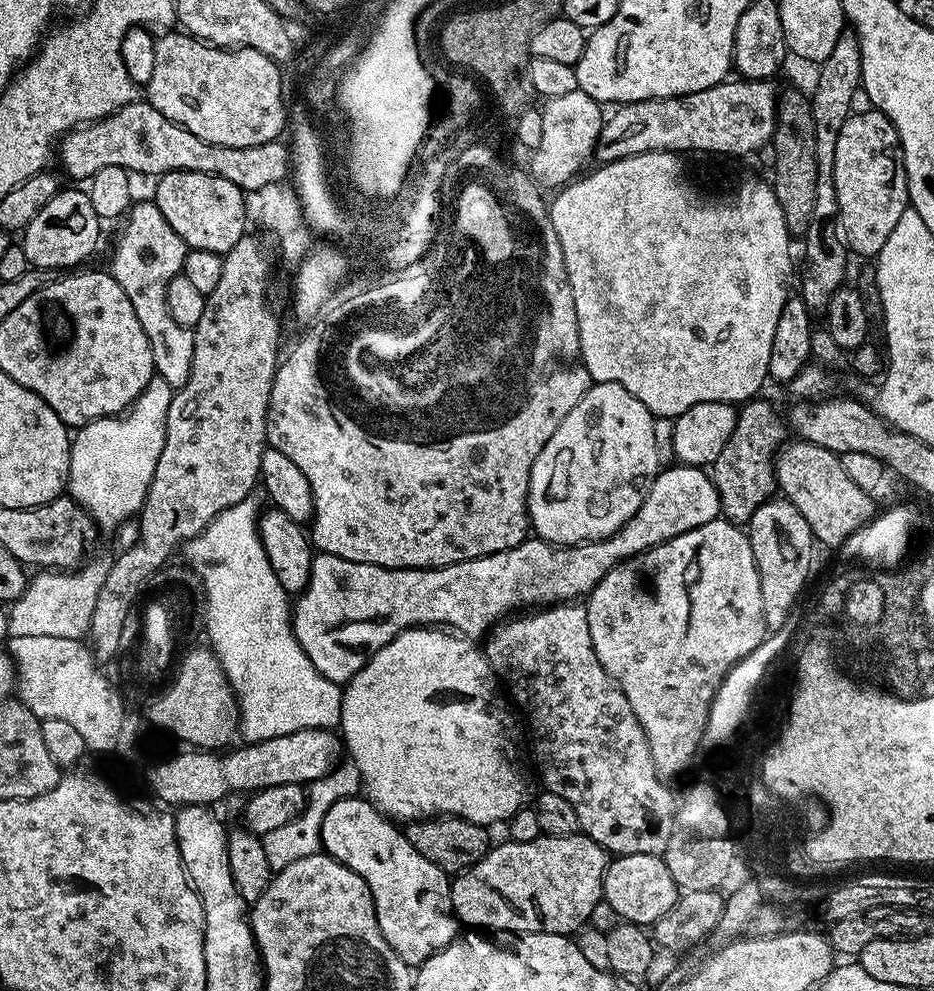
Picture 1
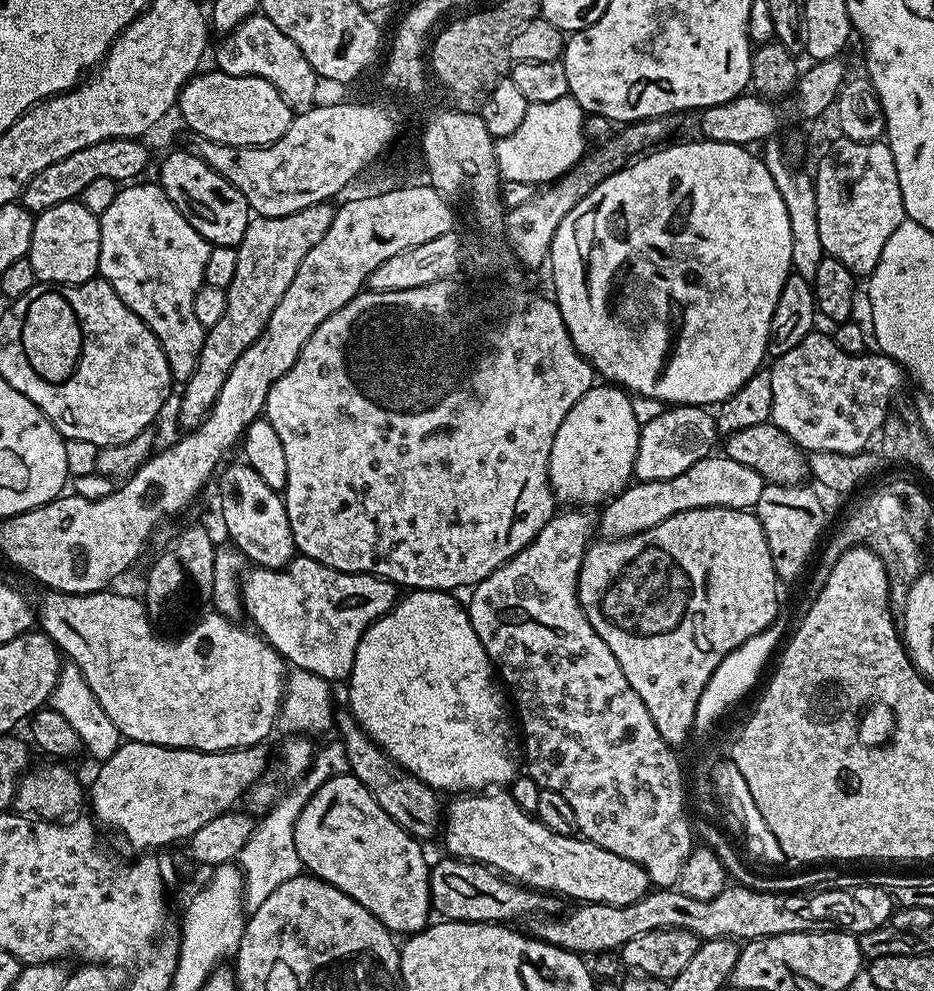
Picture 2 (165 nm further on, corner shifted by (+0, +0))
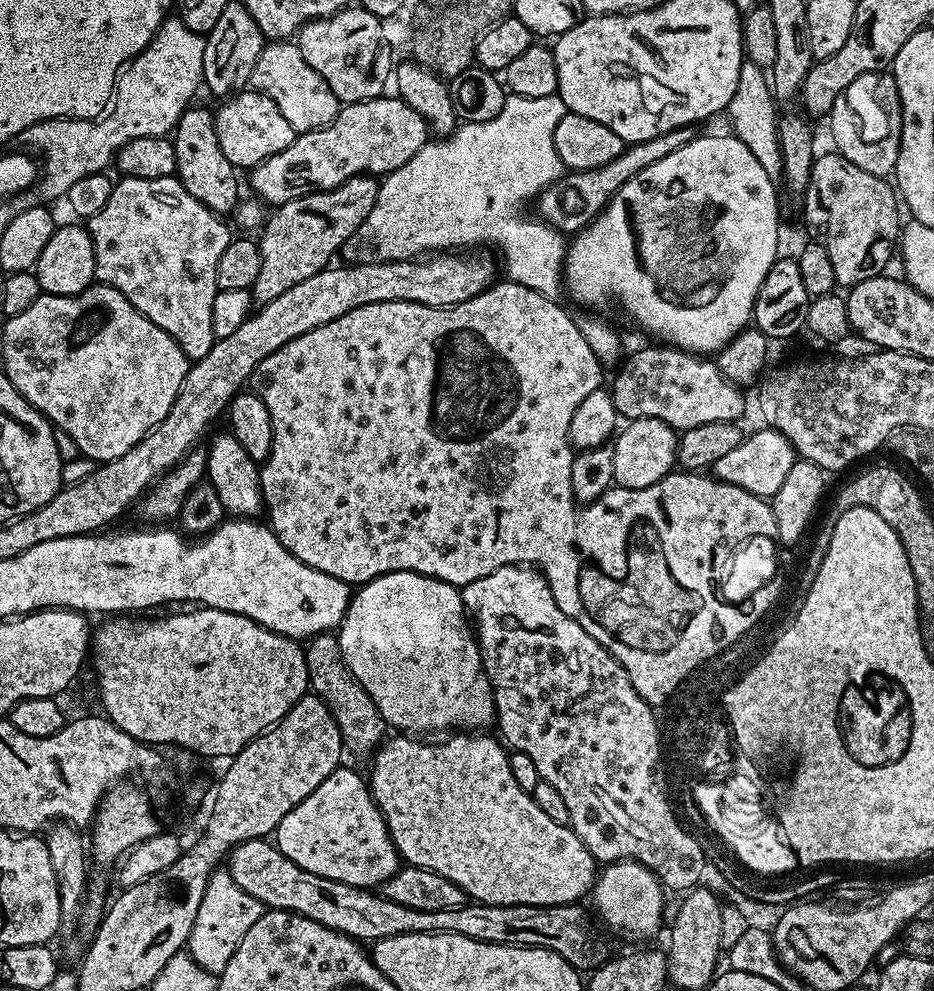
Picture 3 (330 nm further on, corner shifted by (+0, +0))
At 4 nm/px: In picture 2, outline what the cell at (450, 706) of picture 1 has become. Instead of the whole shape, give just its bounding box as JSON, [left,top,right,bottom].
[346,590,522,794]

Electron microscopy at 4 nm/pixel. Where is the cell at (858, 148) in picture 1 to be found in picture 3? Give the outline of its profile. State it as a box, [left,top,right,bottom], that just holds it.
[802,150,902,289]

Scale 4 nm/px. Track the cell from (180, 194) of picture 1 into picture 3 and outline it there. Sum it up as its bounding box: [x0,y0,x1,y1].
[171,106,242,214]

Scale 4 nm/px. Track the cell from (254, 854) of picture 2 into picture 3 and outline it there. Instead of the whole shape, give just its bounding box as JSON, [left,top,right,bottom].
[186,870,264,974]

